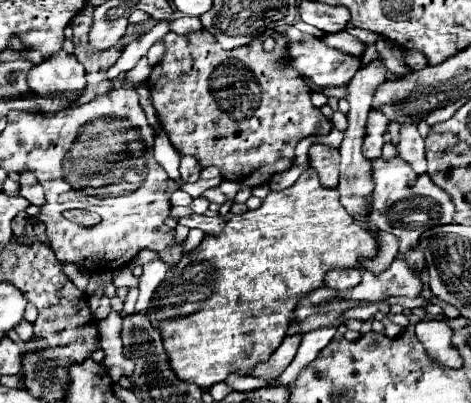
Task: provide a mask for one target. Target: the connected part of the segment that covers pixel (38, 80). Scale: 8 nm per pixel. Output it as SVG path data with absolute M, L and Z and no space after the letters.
M63 50L47 56L29 72L29 88L39 96L63 96L81 92L87 86L87 72L75 54Z

